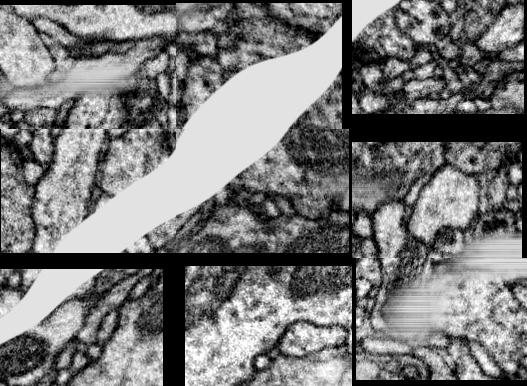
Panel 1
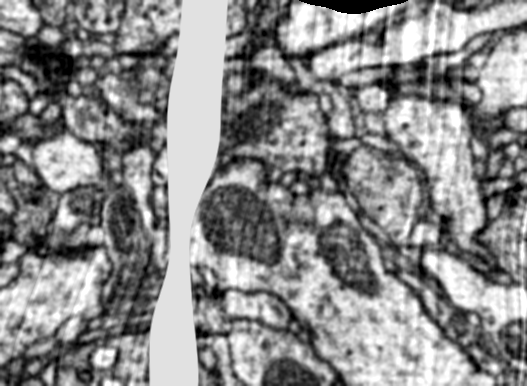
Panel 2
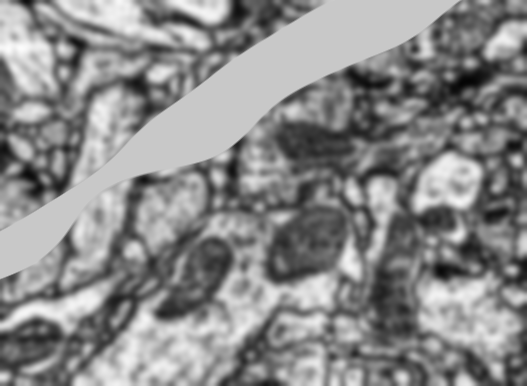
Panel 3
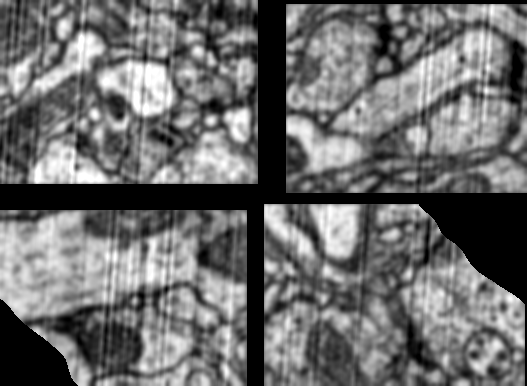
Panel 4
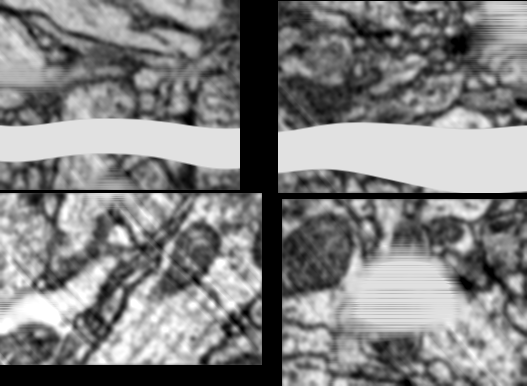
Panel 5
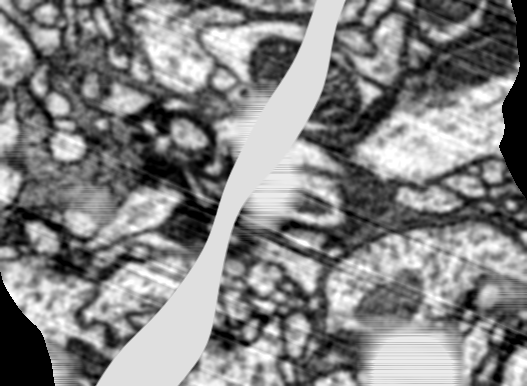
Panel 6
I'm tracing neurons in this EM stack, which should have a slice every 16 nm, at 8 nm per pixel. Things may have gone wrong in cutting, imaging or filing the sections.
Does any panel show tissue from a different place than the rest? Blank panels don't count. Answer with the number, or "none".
6

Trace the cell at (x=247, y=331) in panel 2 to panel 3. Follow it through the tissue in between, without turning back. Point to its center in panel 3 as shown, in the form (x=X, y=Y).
(x=286, y=383)

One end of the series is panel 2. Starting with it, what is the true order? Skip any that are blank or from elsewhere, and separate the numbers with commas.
2, 5, 3, 4, 1

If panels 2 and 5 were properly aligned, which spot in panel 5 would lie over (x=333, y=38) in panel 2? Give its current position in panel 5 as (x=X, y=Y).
(x=181, y=23)

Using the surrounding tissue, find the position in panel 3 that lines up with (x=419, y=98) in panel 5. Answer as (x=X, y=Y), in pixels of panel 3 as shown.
(x=413, y=141)

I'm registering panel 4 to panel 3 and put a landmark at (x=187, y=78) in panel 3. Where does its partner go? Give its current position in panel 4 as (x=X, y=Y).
(x=274, y=285)

